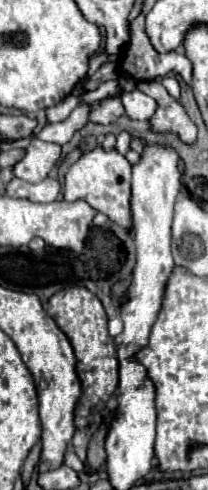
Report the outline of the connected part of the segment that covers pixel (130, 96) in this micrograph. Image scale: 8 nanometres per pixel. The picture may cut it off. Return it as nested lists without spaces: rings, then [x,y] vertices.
[[[140,89],[124,93],[120,99],[122,99],[122,105],[124,105],[128,119],[146,121],[146,119],[150,119],[150,115],[154,113],[154,107],[156,107],[154,99],[148,97],[146,93],[142,93]]]

